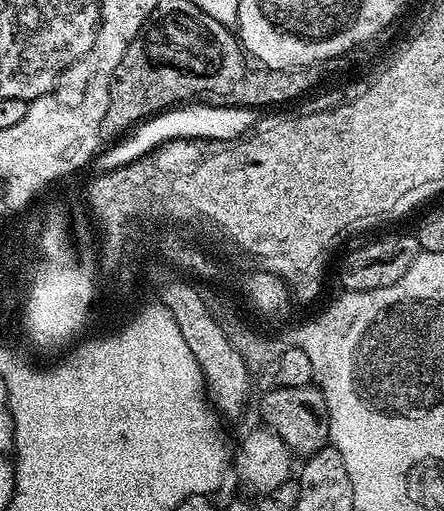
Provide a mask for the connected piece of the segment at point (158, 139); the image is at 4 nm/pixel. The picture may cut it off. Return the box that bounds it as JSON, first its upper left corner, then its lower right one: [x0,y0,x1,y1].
[91,103,259,174]

